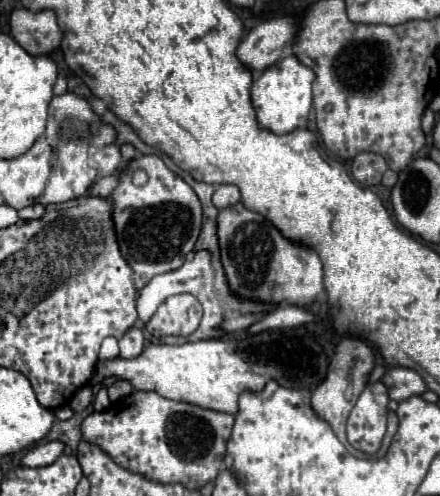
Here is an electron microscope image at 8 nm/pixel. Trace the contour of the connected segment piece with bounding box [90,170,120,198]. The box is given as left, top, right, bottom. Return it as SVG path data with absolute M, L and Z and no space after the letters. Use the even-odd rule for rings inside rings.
M120 170L110 174L110 176L104 176L104 178L98 178L92 188L90 188L90 196L100 196L100 198L108 198L112 194L112 190L116 188L118 184L118 178L120 178Z

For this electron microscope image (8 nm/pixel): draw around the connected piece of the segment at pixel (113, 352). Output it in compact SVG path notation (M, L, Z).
M106 338L100 347L99 360L114 360L116 356L118 356L118 340Z

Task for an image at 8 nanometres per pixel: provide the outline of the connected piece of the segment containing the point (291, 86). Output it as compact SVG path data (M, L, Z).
M286 56L280 62L262 70L262 74L252 84L252 104L256 106L260 126L276 132L288 134L306 124L312 108L312 82L316 74L312 68L304 66L296 56Z

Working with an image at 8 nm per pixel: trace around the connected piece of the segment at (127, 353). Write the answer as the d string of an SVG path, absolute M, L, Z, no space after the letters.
M130 328L120 338L120 358L136 358L144 352L144 334L138 328Z

